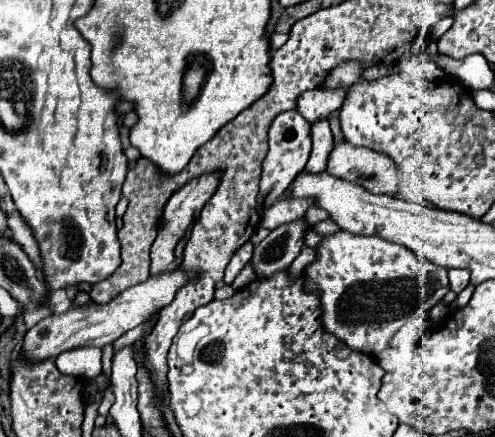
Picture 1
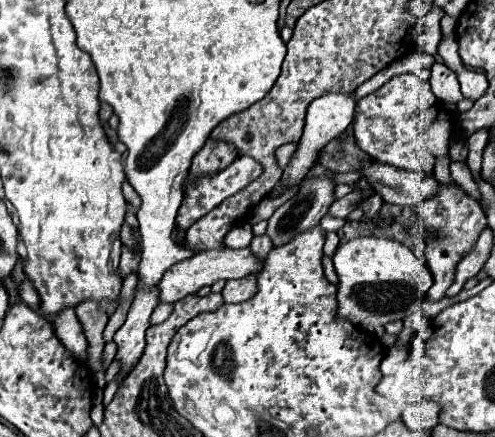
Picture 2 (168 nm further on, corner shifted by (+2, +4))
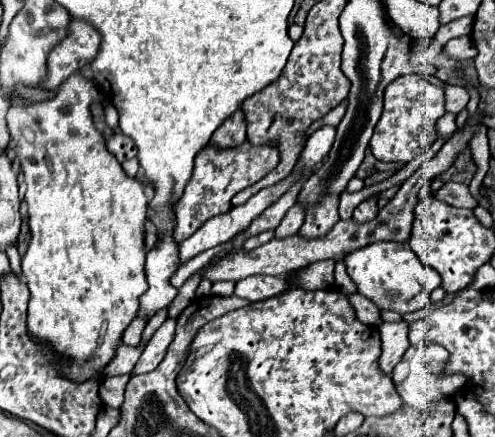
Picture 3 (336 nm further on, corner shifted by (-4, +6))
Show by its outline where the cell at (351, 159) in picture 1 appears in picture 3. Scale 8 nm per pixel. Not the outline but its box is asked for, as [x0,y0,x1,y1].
[436,183,478,209]

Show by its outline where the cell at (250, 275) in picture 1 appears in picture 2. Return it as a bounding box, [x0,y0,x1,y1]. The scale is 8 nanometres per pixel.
[250,237,270,259]

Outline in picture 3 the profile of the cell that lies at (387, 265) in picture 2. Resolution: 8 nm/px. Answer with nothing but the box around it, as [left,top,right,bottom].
[344,243,442,315]

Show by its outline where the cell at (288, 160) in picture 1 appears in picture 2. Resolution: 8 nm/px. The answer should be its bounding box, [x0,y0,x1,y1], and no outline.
[276,141,298,169]

